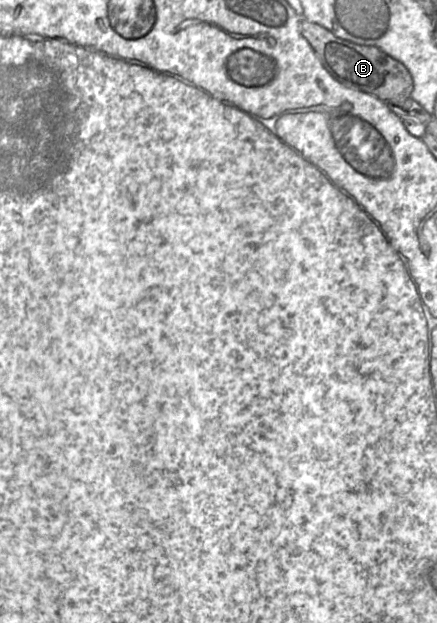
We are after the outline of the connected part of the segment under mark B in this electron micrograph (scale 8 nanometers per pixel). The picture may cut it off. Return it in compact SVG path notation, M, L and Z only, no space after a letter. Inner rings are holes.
M303 18L300 28L302 35L310 43L324 68L344 86L371 94L382 101L406 100L411 97L413 79L410 72L404 64L378 47L343 40L326 28Z

